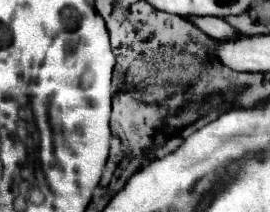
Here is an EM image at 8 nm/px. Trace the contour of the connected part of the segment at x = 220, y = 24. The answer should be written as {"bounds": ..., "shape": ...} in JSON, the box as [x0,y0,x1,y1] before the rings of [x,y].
{"bounds":[188,16,242,42],"shape":[[[190,16],[188,18],[192,24],[196,24],[202,32],[206,32],[208,36],[212,36],[214,40],[218,42],[226,42],[226,40],[238,40],[242,34],[232,28],[230,24],[226,24],[226,20],[222,18],[212,18],[212,16],[204,16],[204,18],[196,18],[196,16]]]}

